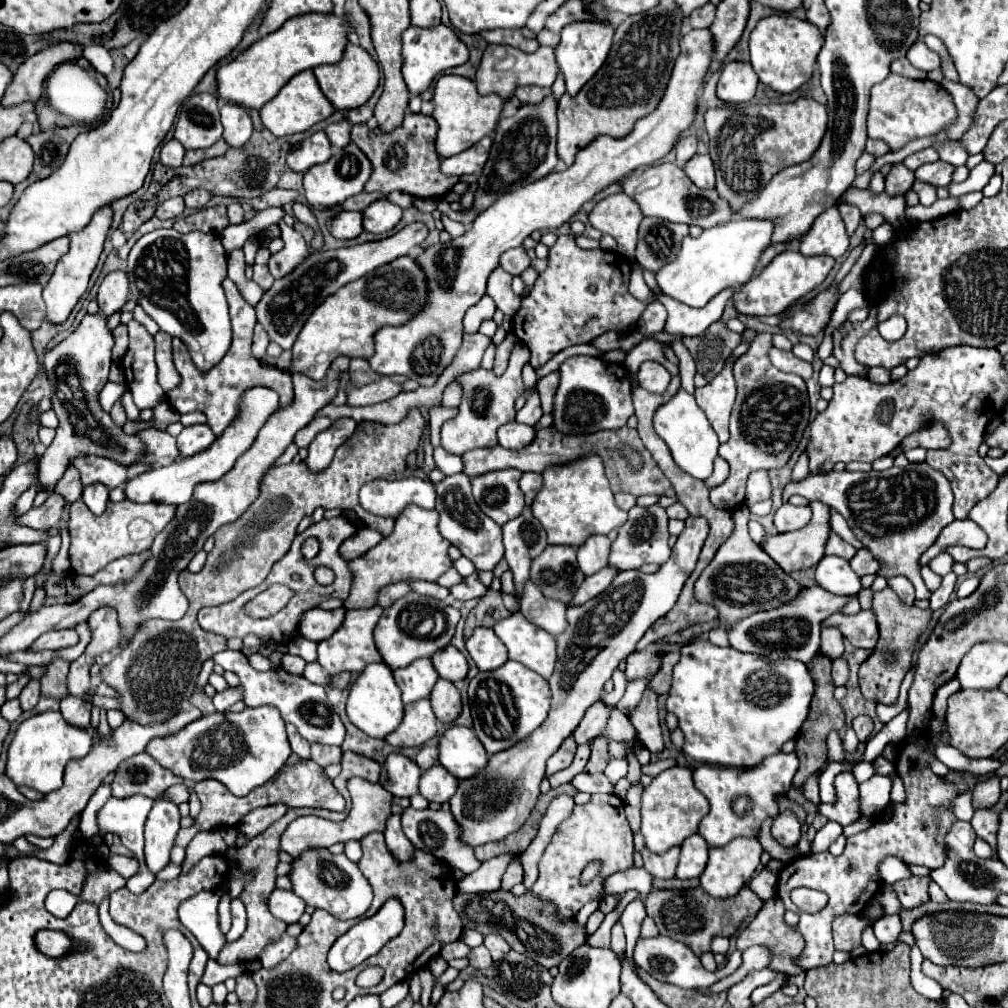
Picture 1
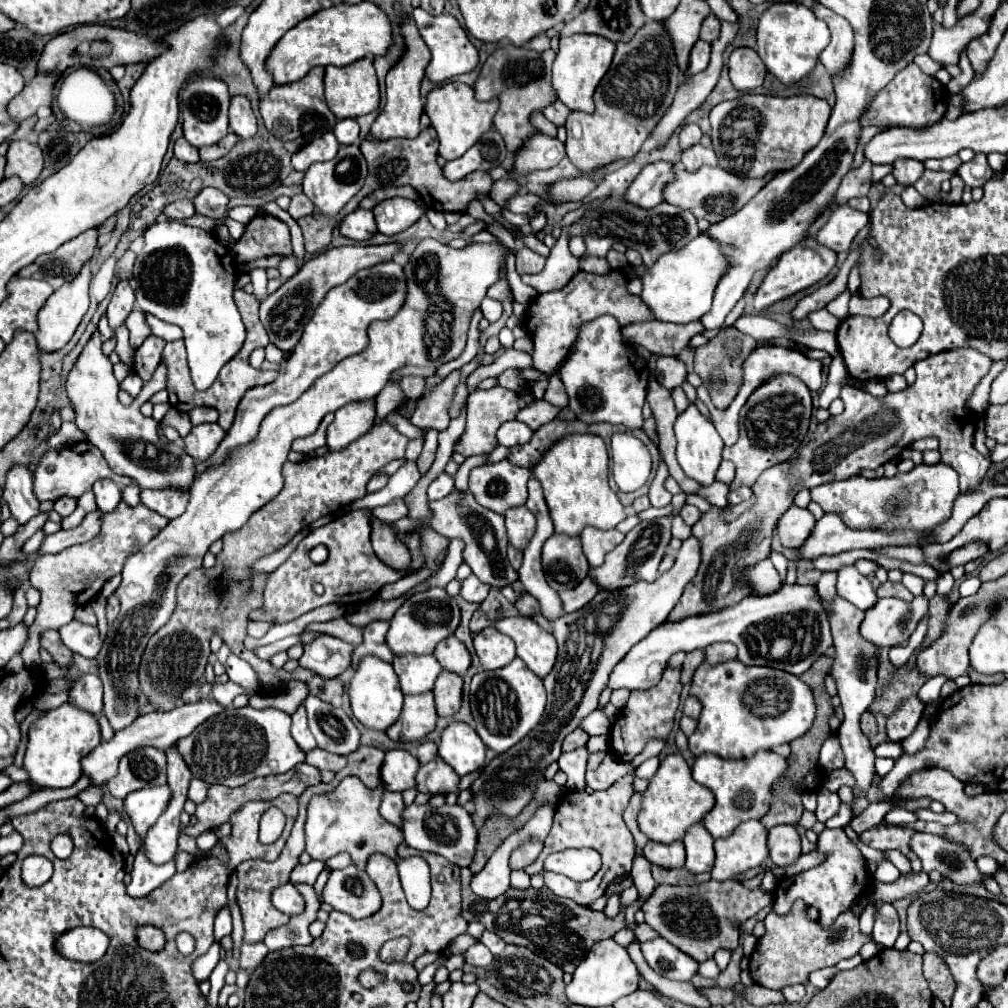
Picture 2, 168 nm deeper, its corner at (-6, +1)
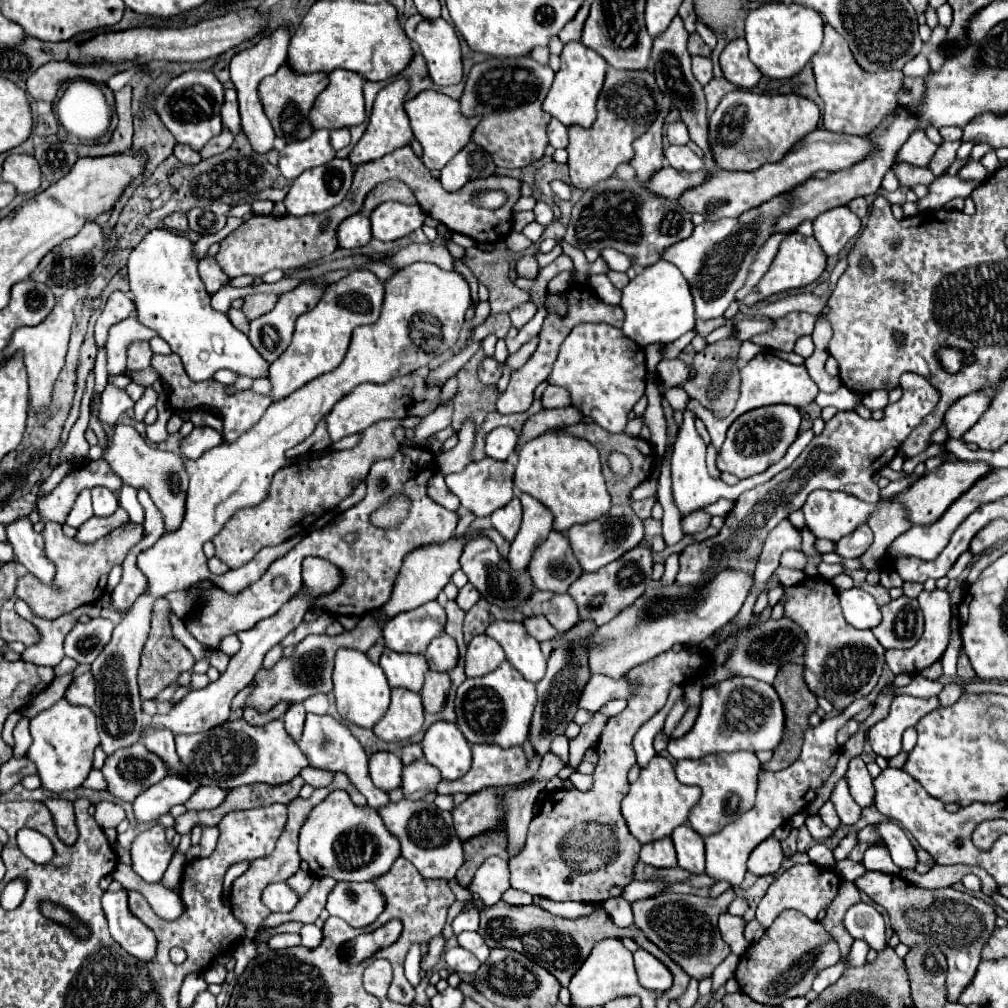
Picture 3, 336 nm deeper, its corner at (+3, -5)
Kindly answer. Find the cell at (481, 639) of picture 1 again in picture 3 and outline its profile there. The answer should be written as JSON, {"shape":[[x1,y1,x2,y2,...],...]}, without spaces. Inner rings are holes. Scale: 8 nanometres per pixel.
{"shape":[[476,635,466,651,466,675,482,677,492,673,506,659,504,649,488,635]]}

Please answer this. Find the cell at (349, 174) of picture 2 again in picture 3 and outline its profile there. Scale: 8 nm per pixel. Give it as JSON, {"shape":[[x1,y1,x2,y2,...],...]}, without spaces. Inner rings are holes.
{"shape":[[334,157,326,165,304,171,302,175,298,175,292,181,290,191,288,191,286,199,284,199,284,205,286,205,288,213,300,217,300,215,308,215,308,213,322,213,322,211,328,211,328,209,340,205,344,201,346,193,350,191,352,175,354,175,352,163,348,159,338,159,338,157]]}

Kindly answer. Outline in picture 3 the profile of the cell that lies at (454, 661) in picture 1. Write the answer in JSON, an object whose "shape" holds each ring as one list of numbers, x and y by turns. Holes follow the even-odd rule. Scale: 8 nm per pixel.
{"shape":[[442,633,442,635,438,635,430,643,430,647,426,649,424,657,426,657,426,661,428,661,428,665,430,665,432,671,448,673,458,663,458,647,456,647,456,641,454,639,448,639,448,635]]}

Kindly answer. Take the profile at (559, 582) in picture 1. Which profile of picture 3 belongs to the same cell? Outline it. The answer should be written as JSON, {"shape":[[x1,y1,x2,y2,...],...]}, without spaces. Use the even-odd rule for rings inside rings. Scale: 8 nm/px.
{"shape":[[552,531,548,539,534,551,528,573,540,591,566,593,568,587,582,575,570,541,564,533]]}

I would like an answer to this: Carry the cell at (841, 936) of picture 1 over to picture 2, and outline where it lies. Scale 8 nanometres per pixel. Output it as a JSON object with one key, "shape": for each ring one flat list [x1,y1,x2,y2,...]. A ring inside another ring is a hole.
{"shape":[[795,905,787,915,775,915,773,911,765,917,767,933,759,939,755,951,749,957,749,973,755,983,781,991,787,985,795,983,807,983,809,973,837,965,841,959,849,959,859,953,859,949,871,941,871,937,865,937,859,931,859,919,845,911,837,921,825,929,817,921,807,917,807,905]]}

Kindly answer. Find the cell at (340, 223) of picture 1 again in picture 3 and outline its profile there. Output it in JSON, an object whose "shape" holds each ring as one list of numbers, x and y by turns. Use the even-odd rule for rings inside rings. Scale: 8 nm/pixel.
{"shape":[[362,213,346,217,338,227,338,245,344,249,356,249,372,239,370,219]]}

